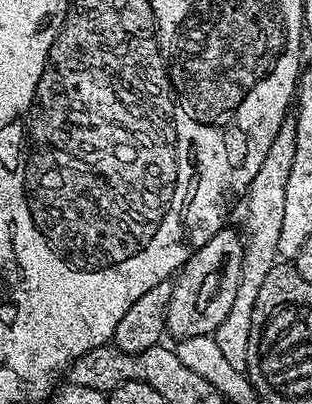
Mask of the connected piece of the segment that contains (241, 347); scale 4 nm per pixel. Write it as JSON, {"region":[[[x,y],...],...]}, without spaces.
{"region":[[[288,116],[282,121],[280,132],[276,132],[276,140],[272,140],[272,148],[268,148],[268,156],[264,156],[264,164],[260,164],[260,172],[252,180],[249,190],[244,195],[246,201],[246,234],[244,230],[244,245],[242,248],[242,275],[240,284],[236,288],[236,298],[232,300],[232,308],[228,316],[220,320],[212,337],[216,344],[220,344],[220,352],[224,352],[225,358],[232,363],[234,370],[245,371],[248,360],[249,330],[252,328],[252,310],[256,304],[256,296],[259,295],[260,286],[264,283],[264,276],[274,266],[279,257],[278,241],[280,240],[280,224],[284,222],[284,188],[288,186],[288,172],[292,170],[292,159],[296,154],[296,124],[294,118]]]}

